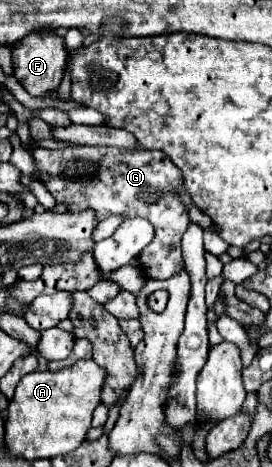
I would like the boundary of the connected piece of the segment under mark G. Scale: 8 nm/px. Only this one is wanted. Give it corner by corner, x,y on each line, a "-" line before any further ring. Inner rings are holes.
63,146
63,148
35,148
33,152
37,172
43,178
43,186
49,190
49,194
55,198
57,204
69,206
67,212
79,212
79,210
95,210
97,220
103,220
105,216
113,216
115,208
131,208
131,218
141,216
151,220
155,226
155,238
151,244
147,244
139,254
139,266
143,268
147,278
155,280
167,280
179,270
183,270
183,258
181,258
181,236
185,234
189,226
189,210
181,202
177,188
183,186
181,170
167,158
167,154
159,150
127,150
127,148
113,148
113,146

